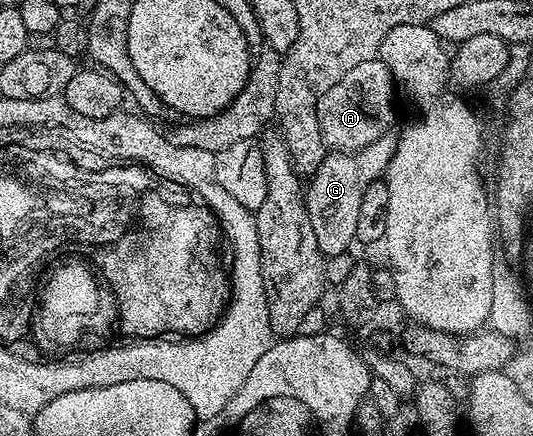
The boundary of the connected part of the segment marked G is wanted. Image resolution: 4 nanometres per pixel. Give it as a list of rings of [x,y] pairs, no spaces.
[[[384,135],[378,137],[373,143],[361,147],[355,153],[328,152],[321,167],[317,167],[317,171],[310,174],[309,184],[305,189],[309,223],[313,226],[313,236],[317,238],[317,247],[323,252],[324,258],[348,252],[352,248],[350,245],[356,244],[357,215],[361,208],[361,195],[365,195],[365,187],[369,187],[369,183],[380,180],[386,174],[389,163],[393,159],[395,143],[396,138],[394,136]]]

